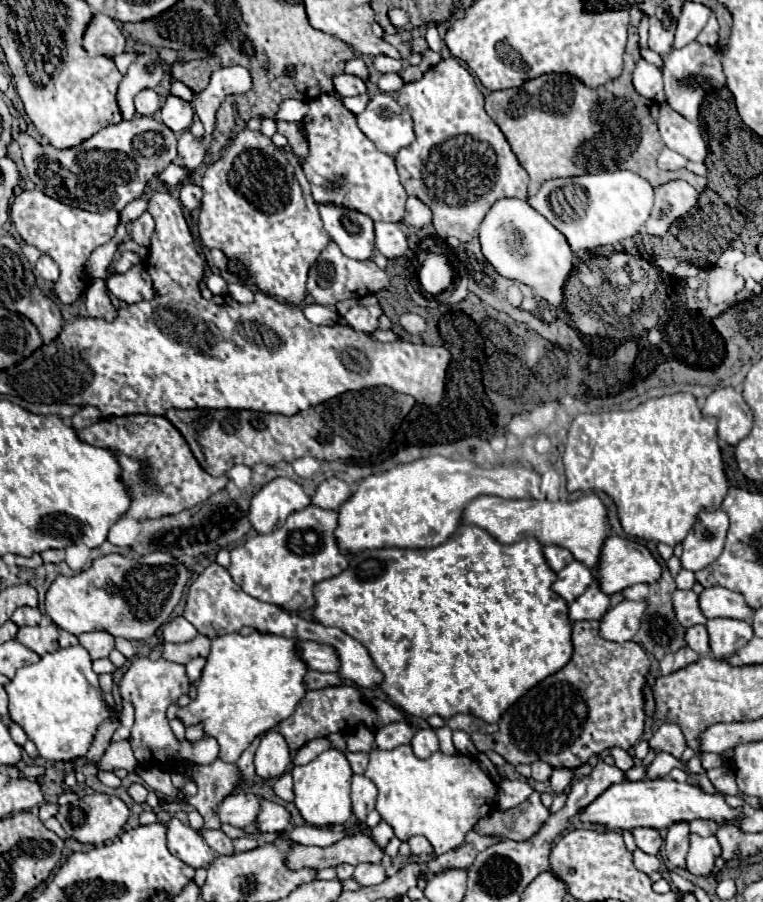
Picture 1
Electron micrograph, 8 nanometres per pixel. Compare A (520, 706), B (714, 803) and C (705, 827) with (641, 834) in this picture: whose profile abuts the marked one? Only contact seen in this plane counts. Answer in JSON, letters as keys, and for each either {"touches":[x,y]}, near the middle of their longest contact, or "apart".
{"A":"apart","B":{"touches":[644,827]},"C":"apart"}

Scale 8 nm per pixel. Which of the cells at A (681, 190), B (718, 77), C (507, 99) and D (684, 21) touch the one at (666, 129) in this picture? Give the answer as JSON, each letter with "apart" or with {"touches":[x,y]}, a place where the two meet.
{"A":"apart","B":{"touches":[681,114]},"C":{"touches":[662,141]},"D":"apart"}

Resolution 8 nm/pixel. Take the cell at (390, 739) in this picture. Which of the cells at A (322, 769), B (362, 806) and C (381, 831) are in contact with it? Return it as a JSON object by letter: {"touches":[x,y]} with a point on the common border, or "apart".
{"A":"apart","B":"apart","C":"apart"}

